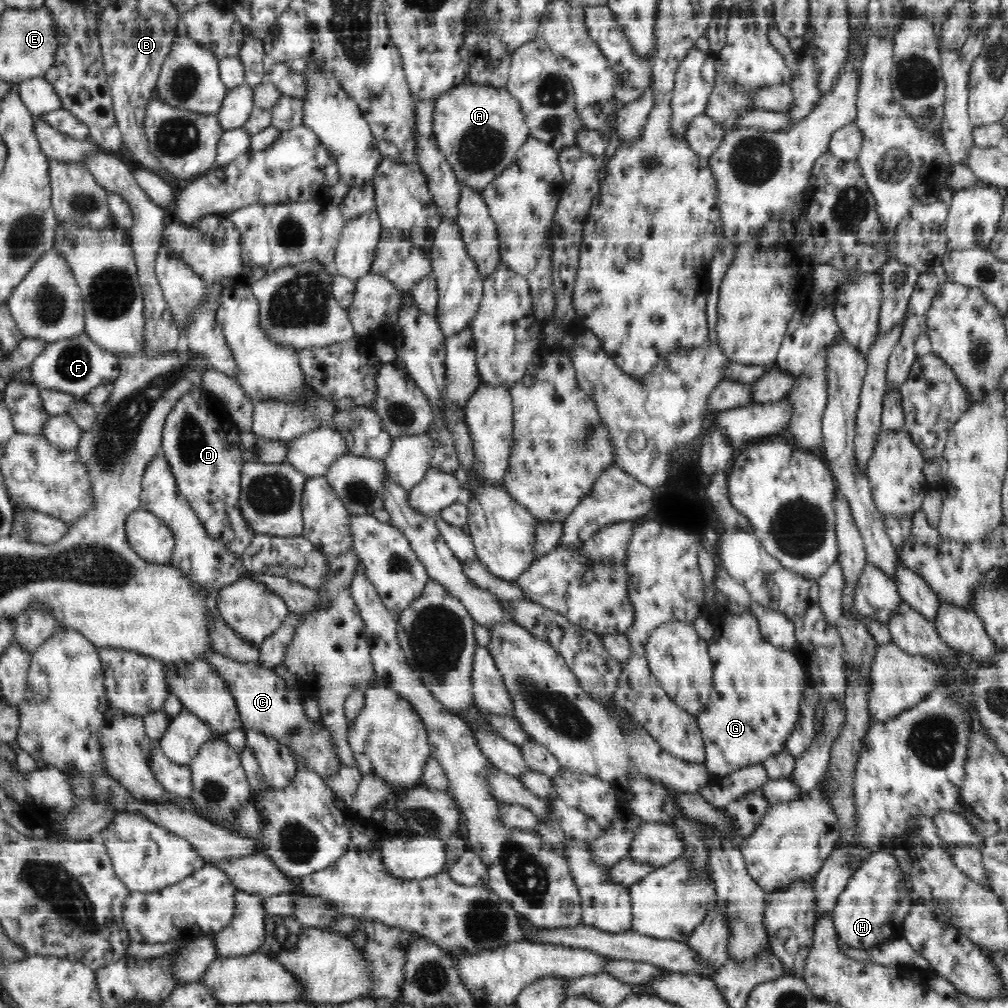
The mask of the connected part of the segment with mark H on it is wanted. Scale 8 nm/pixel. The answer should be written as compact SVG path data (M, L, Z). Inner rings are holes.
M892 849L871 851L868 858L869 860L850 876L843 894L840 894L836 902L835 910L832 910L834 926L842 944L864 950L902 938L903 922L913 905L910 893L904 887L903 872L892 854Z

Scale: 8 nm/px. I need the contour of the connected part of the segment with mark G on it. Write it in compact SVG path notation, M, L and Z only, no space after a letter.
M748 614L744 617L726 618L721 629L722 634L720 634L718 640L713 640L713 638L708 639L708 651L712 662L713 695L710 700L708 700L705 712L696 717L705 744L704 763L709 772L714 776L724 776L730 773L736 773L736 770L744 769L746 766L763 764L764 761L768 761L768 758L776 757L776 754L780 754L785 750L785 743L788 741L788 738L791 737L794 730L796 730L796 724L802 718L800 715L800 700L803 698L804 686L807 681L805 670L800 665L795 652L778 649L776 646L765 641L760 633L757 619L752 614Z

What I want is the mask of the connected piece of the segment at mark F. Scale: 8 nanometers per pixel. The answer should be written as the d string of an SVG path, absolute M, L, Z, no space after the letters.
M86 333L47 344L29 368L31 385L39 390L72 394L77 398L85 398L88 393L100 386L111 387L119 378L119 374L119 355L102 349Z

